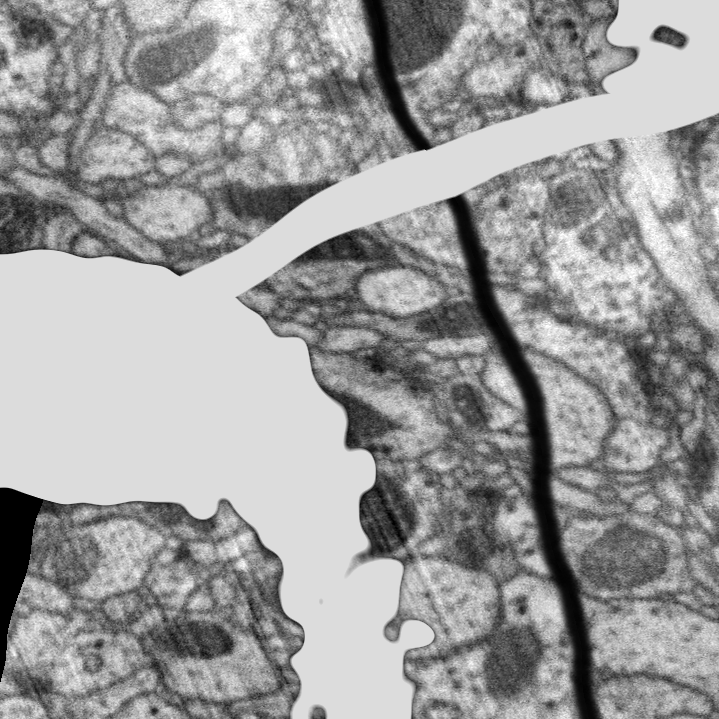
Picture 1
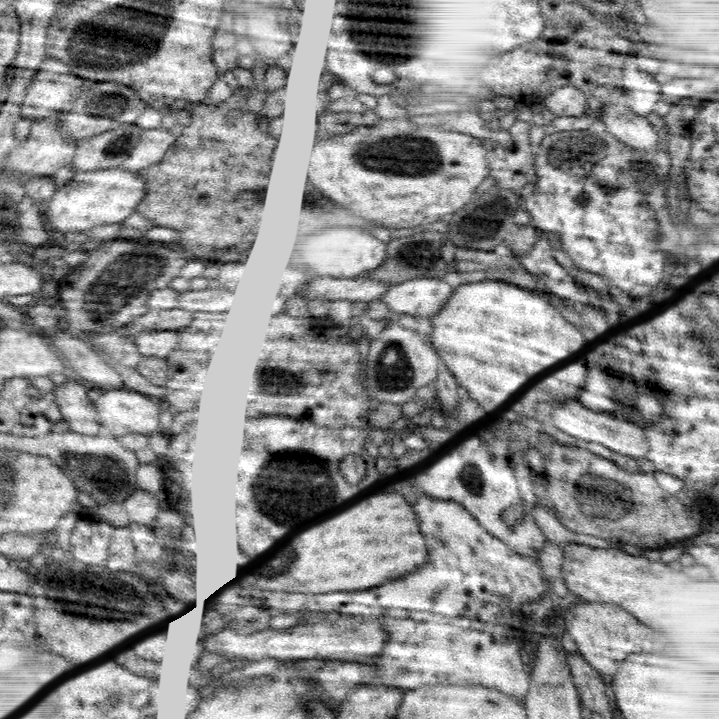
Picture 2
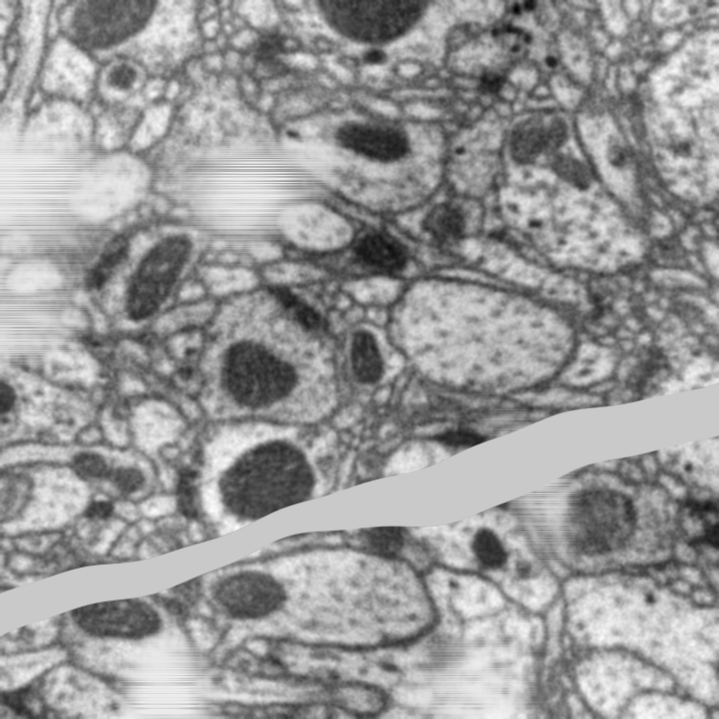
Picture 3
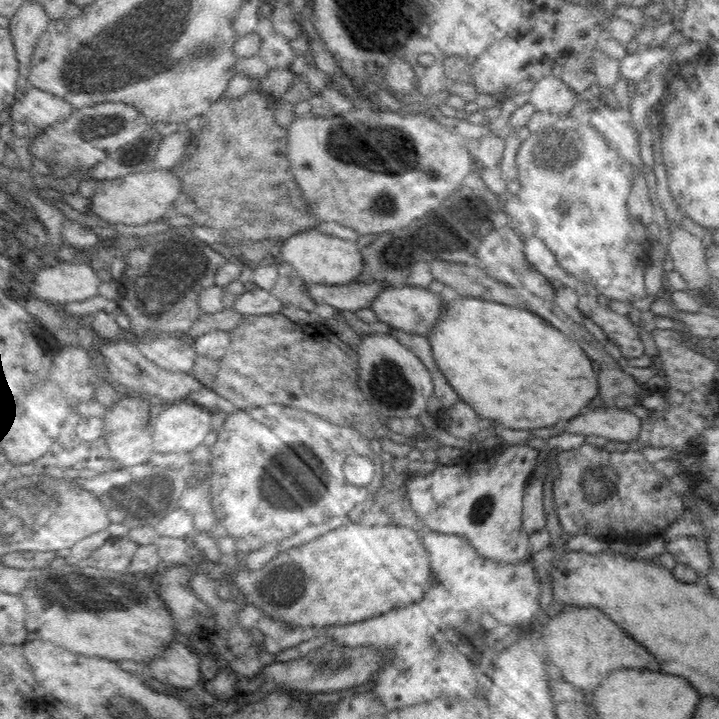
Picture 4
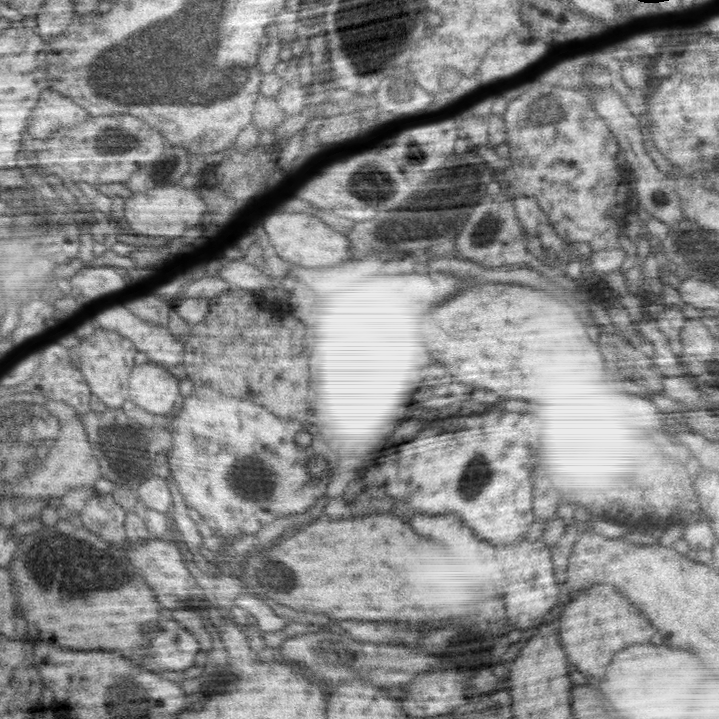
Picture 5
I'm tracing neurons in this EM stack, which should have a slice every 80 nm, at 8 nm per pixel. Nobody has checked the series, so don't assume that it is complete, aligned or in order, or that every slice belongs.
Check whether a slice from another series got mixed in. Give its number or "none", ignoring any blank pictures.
none

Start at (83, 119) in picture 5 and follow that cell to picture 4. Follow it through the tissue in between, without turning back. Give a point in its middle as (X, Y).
(37, 111)

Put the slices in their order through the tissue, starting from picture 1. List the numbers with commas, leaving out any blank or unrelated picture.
1, 3, 2, 4, 5

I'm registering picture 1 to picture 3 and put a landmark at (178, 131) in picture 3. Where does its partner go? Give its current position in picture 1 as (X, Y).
(253, 161)

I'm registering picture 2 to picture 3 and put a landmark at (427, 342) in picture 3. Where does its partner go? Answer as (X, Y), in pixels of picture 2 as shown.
(463, 350)

